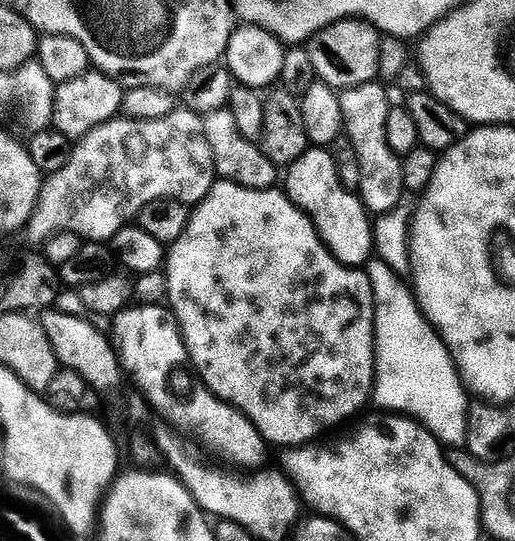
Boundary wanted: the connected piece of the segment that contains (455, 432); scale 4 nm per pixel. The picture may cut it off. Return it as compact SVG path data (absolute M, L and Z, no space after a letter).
M377 289L374 293L374 331L375 331L375 393L373 401L375 405L379 405L380 410L391 413L402 414L408 418L414 419L417 423L424 426L440 443L447 447L461 447L466 444L466 427L467 413L469 411L470 400L466 388L463 386L463 380L459 376L459 371L455 368L451 354L448 353L447 346L443 343L443 339L431 327L431 323L424 317L423 312L419 309L416 302L414 292L407 291L383 291Z

